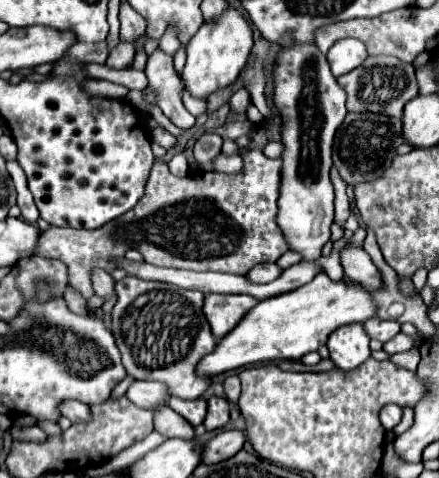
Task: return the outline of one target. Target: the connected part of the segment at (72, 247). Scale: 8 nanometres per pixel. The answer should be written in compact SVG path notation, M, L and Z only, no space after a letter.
M248 148L242 152L244 168L238 174L220 174L220 172L202 172L188 174L178 178L170 174L166 162L156 160L150 178L146 184L146 192L140 202L122 214L120 218L104 224L98 230L74 230L74 228L58 228L50 226L42 230L36 244L36 254L46 258L62 260L68 266L68 282L74 286L84 298L94 294L90 282L92 268L104 268L112 272L116 266L110 262L114 256L124 256L128 248L140 250L144 260L154 266L166 268L186 268L196 272L230 272L230 274L248 274L250 268L262 262L276 262L286 250L288 244L276 226L276 200L278 200L278 184L280 184L280 158L270 160L258 148Z

